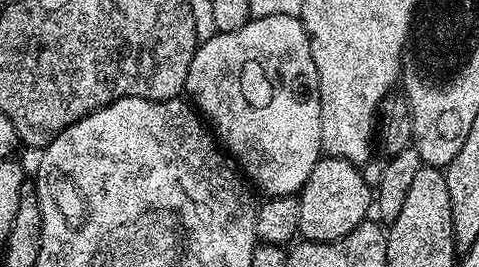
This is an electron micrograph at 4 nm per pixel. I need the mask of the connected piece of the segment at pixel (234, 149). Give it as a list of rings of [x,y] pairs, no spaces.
[[[291,16],[250,18],[247,24],[243,24],[243,28],[239,28],[239,32],[213,33],[210,38],[204,39],[197,47],[195,56],[191,60],[191,72],[187,72],[187,84],[185,85],[184,93],[186,95],[193,94],[193,98],[191,97],[192,105],[207,119],[208,125],[211,127],[212,133],[219,139],[220,145],[228,151],[232,161],[243,171],[244,177],[258,191],[261,189],[265,193],[265,196],[287,198],[296,195],[303,188],[307,176],[311,176],[311,168],[315,168],[317,161],[323,157],[321,148],[321,93],[319,92],[319,76],[315,68],[315,60],[311,56],[309,37],[305,31],[305,25],[301,22],[300,18],[292,18]]]

